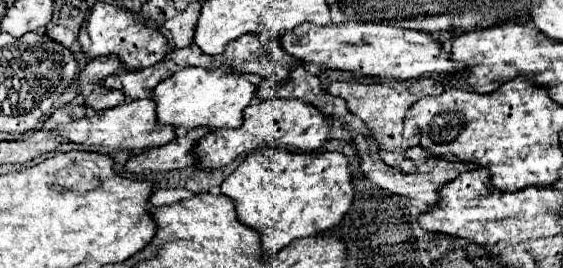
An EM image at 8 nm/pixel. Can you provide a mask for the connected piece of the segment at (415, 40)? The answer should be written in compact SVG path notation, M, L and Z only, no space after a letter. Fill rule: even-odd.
M344 22L344 24L302 24L290 32L280 34L282 48L308 64L326 66L332 70L350 70L360 72L362 76L382 76L390 80L412 80L426 74L448 74L464 70L460 62L454 62L448 50L438 38L426 32L404 30L384 24L366 24L366 22Z

